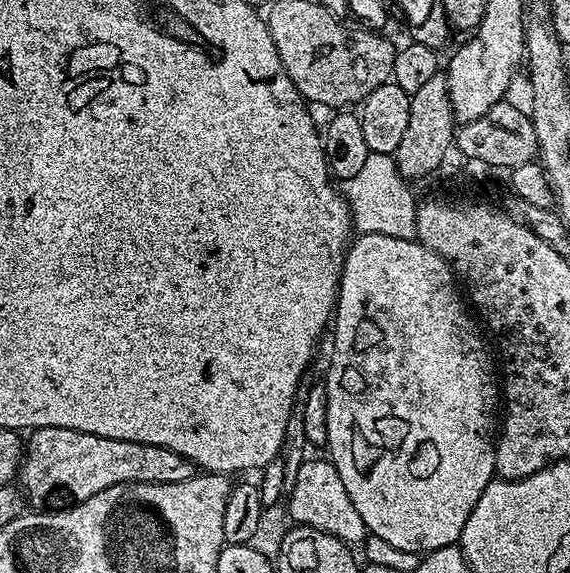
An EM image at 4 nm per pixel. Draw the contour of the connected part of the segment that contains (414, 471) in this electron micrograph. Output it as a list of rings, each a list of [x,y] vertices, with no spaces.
[[[386,234],[357,235],[344,253],[344,269],[340,275],[340,292],[336,295],[334,327],[331,329],[333,356],[328,364],[328,380],[323,381],[328,427],[326,451],[329,452],[327,455],[332,465],[338,470],[338,478],[342,478],[342,486],[346,486],[346,494],[350,494],[350,502],[354,502],[358,515],[371,535],[382,538],[382,542],[390,542],[390,546],[398,550],[417,554],[453,547],[459,541],[462,530],[466,526],[466,518],[470,518],[470,510],[478,506],[478,498],[482,498],[482,490],[486,490],[486,486],[496,476],[494,429],[497,427],[498,420],[492,415],[495,412],[497,415],[498,397],[501,395],[502,388],[498,383],[498,372],[496,376],[496,368],[488,357],[488,348],[480,337],[481,329],[465,297],[461,293],[461,297],[456,293],[456,284],[458,288],[458,280],[452,267],[441,256],[434,254],[434,250],[430,250],[417,239],[386,238]]]

